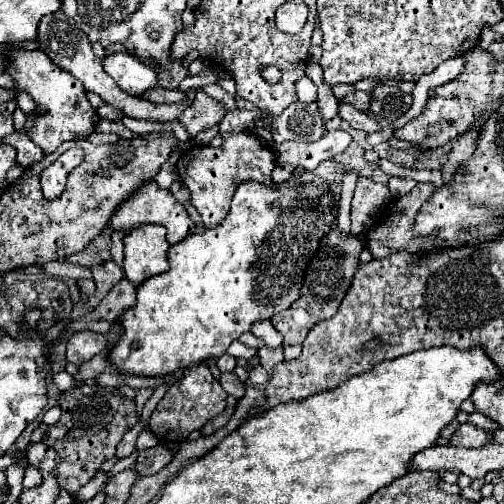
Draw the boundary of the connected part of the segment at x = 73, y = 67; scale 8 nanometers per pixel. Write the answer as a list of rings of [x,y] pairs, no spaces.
[[[62,11],[44,15],[40,19],[38,25],[38,47],[40,51],[44,51],[60,69],[66,69],[68,73],[72,73],[78,81],[84,83],[86,91],[94,91],[96,95],[100,95],[106,103],[118,107],[124,115],[134,117],[134,119],[148,119],[148,121],[158,121],[158,123],[168,123],[180,117],[180,113],[186,109],[186,103],[172,103],[172,105],[156,105],[152,101],[140,99],[134,95],[130,95],[114,85],[114,79],[102,69],[102,61],[94,55],[90,41],[86,37],[86,33],[82,33],[82,29],[78,29],[74,25],[74,21],[70,21],[70,17],[66,17]]]

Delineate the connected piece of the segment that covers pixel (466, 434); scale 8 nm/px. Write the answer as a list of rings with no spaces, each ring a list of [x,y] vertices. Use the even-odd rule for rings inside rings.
[[[470,423],[460,425],[454,431],[454,435],[450,437],[450,445],[454,445],[454,447],[482,447],[482,445],[488,445],[488,443],[492,443],[490,433],[484,431],[484,429],[478,429]]]

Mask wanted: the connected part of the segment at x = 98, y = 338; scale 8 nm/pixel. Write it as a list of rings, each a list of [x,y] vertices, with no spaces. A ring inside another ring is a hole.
[[[78,331],[68,339],[66,359],[74,365],[90,361],[94,355],[106,349],[106,337],[94,331]]]

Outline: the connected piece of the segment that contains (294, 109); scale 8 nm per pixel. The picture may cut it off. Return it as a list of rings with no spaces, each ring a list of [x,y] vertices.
[[[302,103],[286,107],[282,115],[274,117],[272,139],[276,145],[284,141],[304,141],[312,143],[324,135],[324,117],[318,109],[318,103]]]

